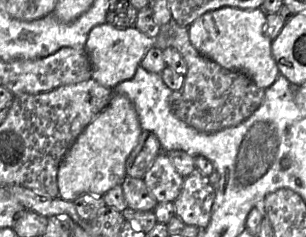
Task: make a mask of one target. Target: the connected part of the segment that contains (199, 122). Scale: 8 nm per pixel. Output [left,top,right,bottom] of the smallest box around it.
[172,26,265,132]

